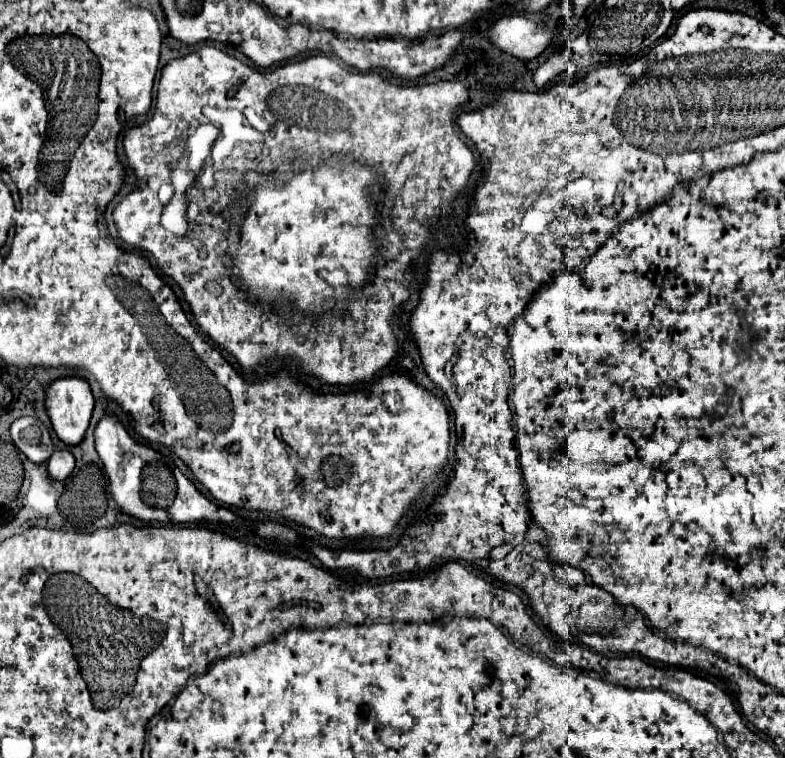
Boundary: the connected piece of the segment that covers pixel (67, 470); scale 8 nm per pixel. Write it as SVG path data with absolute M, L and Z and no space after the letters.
M67 448L55 450L51 454L51 458L47 460L47 468L49 468L51 478L65 480L73 472L73 468L75 468L75 458L73 458L71 450L67 450Z

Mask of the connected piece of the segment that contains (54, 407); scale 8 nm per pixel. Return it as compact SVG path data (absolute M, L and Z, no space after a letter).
M59 378L45 390L45 406L57 436L75 446L83 440L93 412L93 394L85 378Z

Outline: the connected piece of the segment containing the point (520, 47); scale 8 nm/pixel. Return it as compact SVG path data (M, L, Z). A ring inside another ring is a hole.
M505 16L487 30L487 38L499 50L521 60L531 60L547 48L553 32L525 16Z

